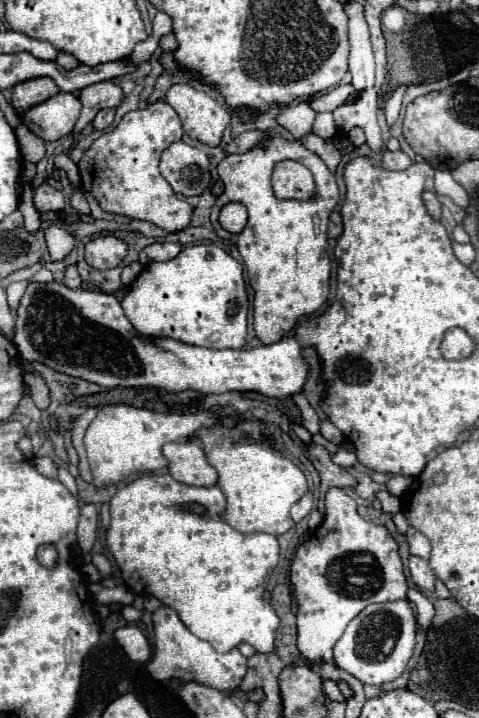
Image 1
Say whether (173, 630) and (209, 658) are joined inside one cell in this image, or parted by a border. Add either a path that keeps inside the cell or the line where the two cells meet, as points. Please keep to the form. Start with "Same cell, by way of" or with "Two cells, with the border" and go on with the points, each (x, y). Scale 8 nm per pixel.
Same cell, by way of (187, 648)

